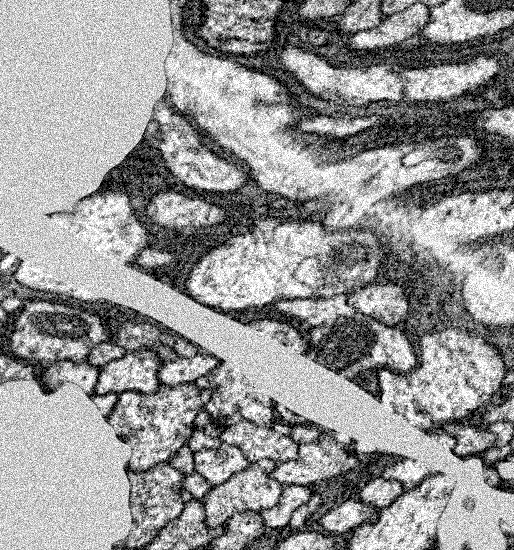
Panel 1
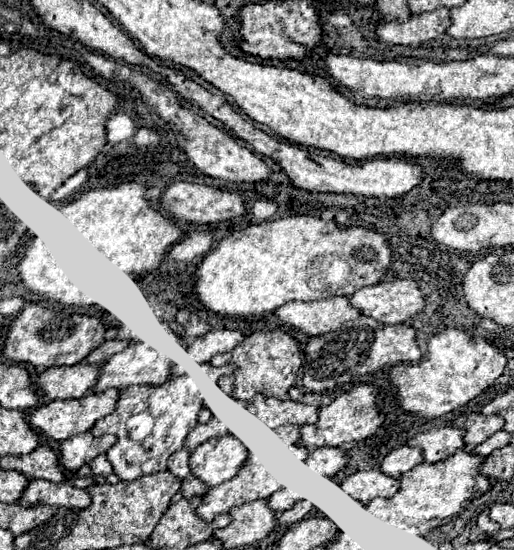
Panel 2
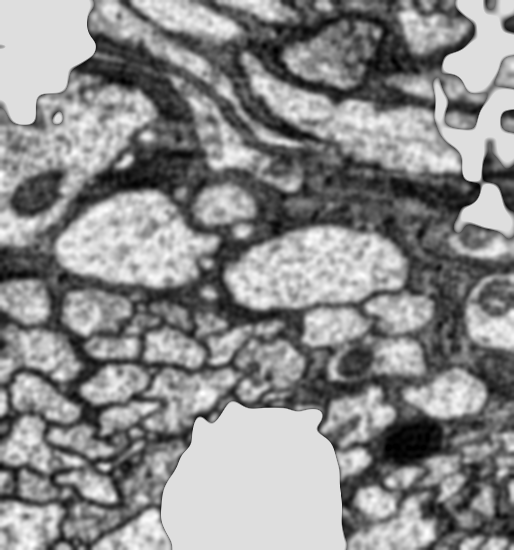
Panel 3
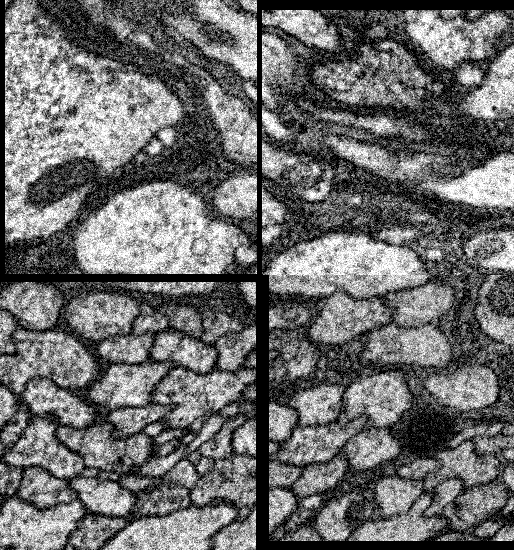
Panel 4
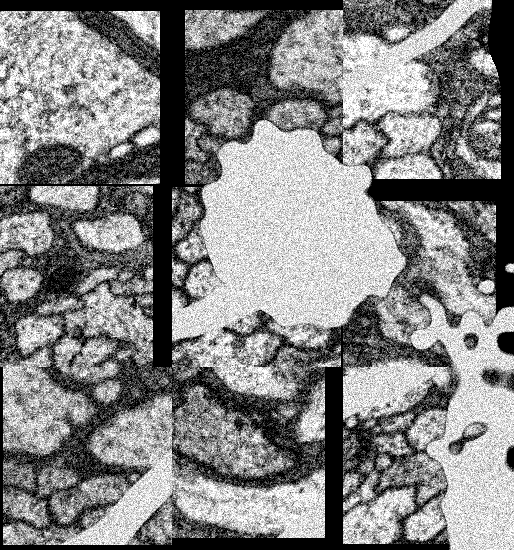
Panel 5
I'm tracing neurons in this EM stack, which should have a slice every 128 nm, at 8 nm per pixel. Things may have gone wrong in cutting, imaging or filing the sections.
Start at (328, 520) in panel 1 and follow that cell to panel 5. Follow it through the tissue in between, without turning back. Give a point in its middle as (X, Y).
(32, 331)

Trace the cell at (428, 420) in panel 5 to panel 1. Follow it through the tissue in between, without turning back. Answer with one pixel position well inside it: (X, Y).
(214, 466)

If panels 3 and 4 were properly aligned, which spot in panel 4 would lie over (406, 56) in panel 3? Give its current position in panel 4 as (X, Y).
(411, 66)

